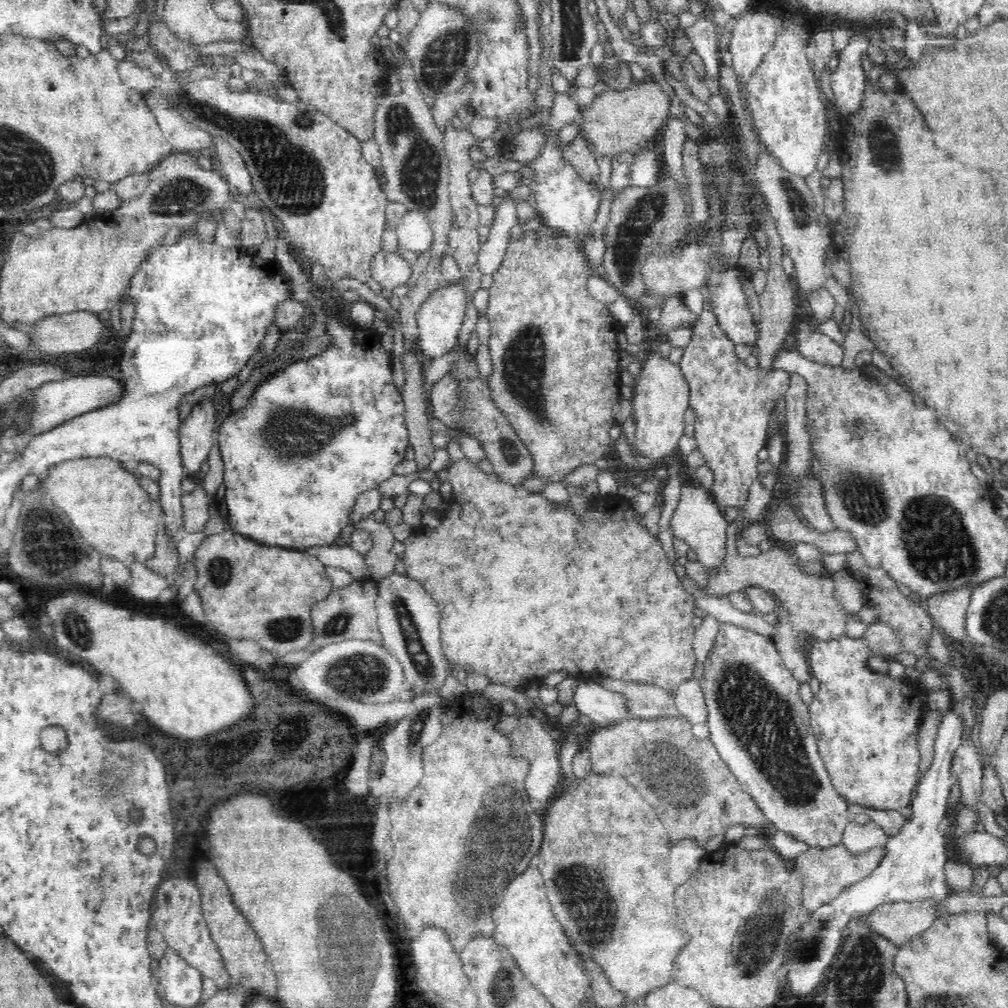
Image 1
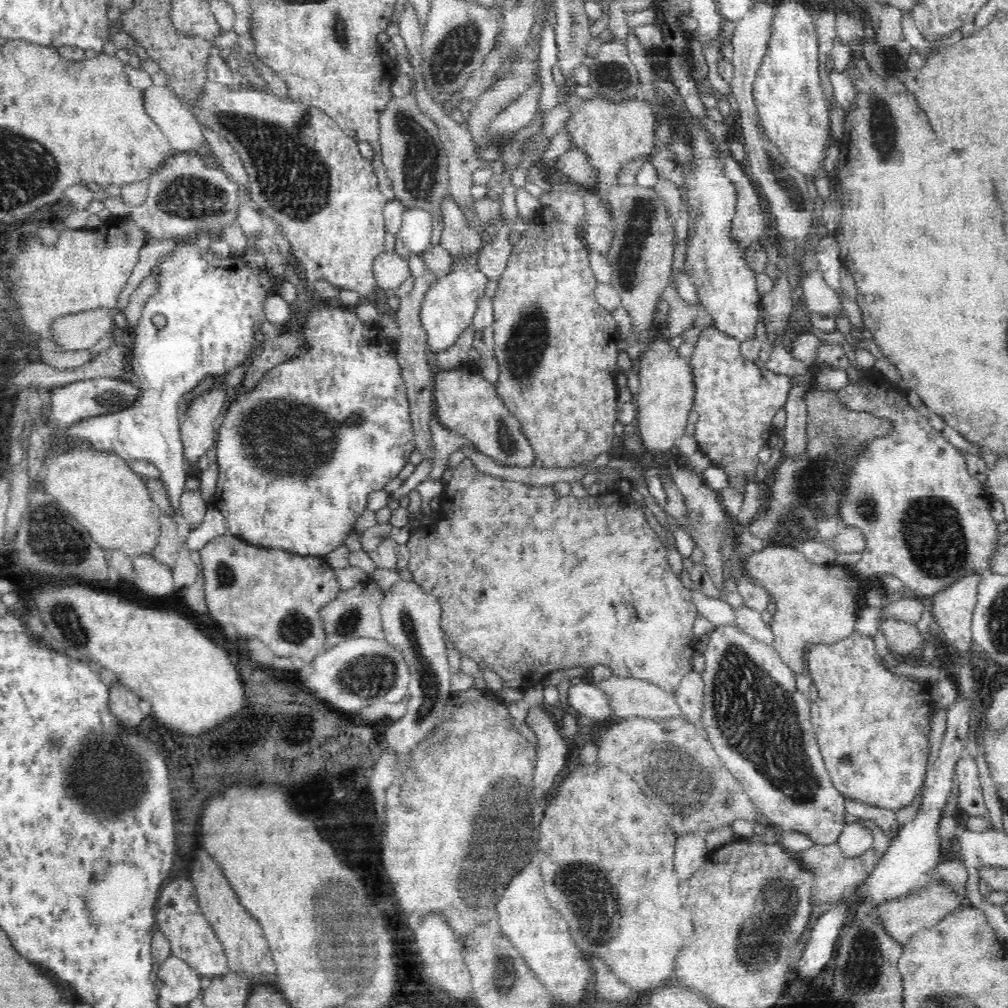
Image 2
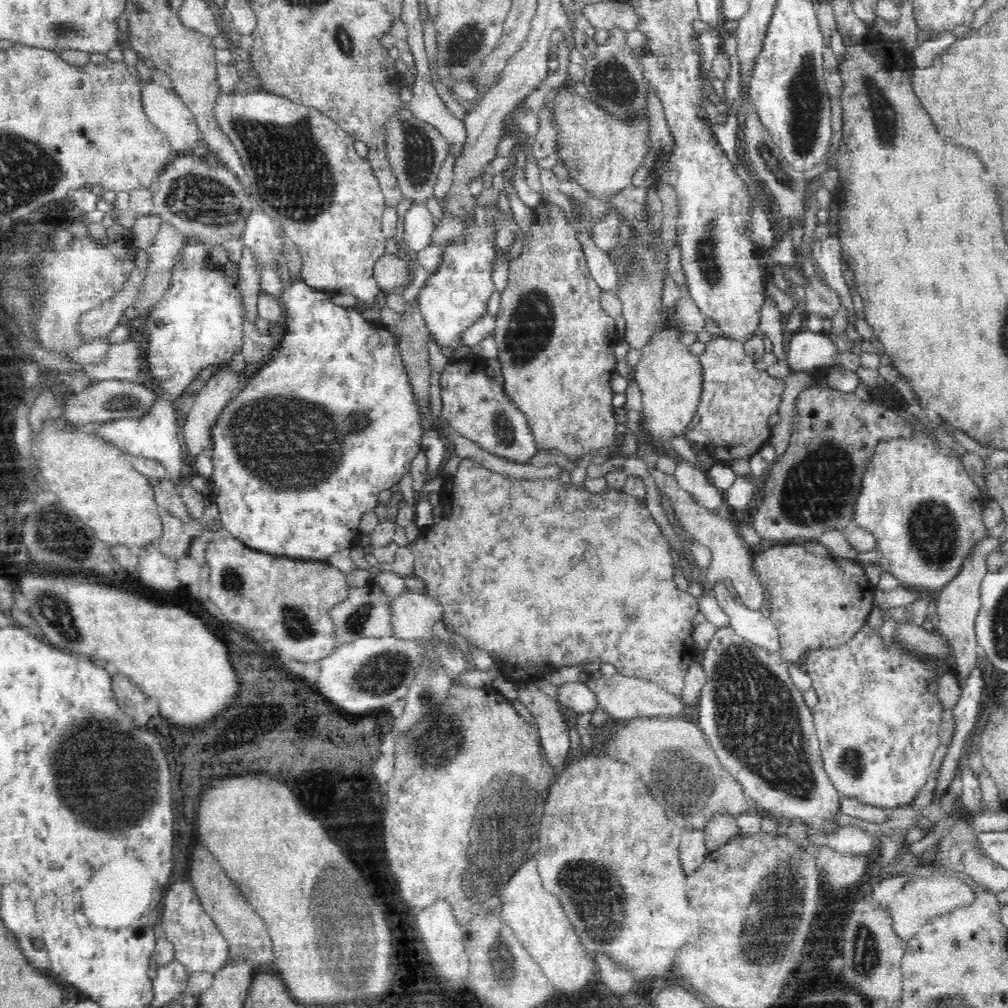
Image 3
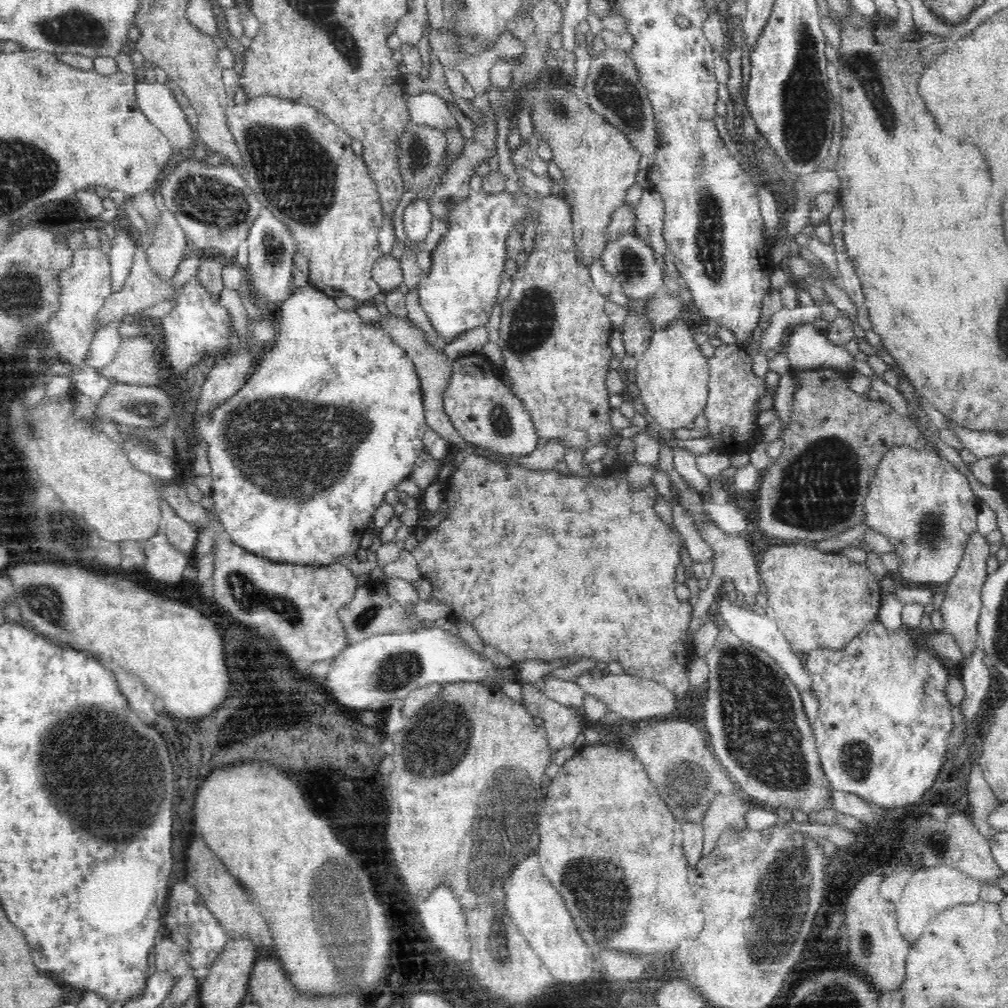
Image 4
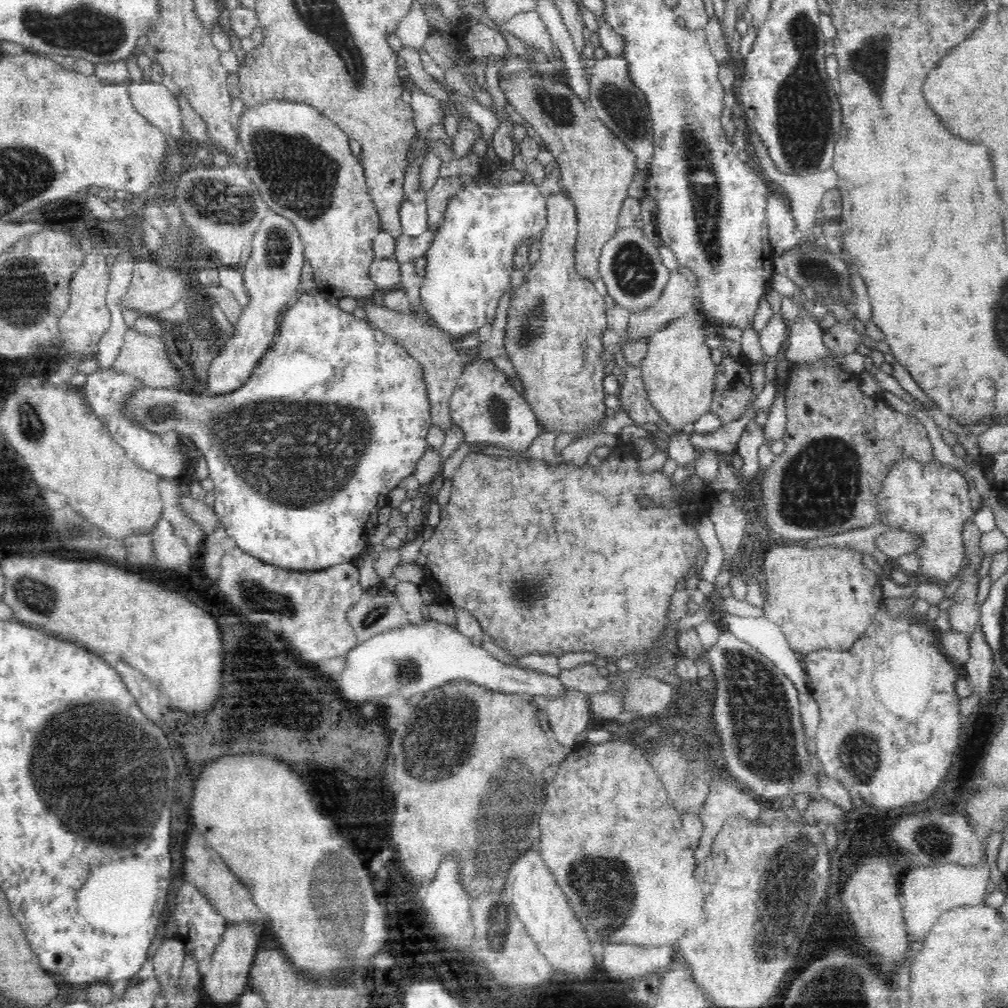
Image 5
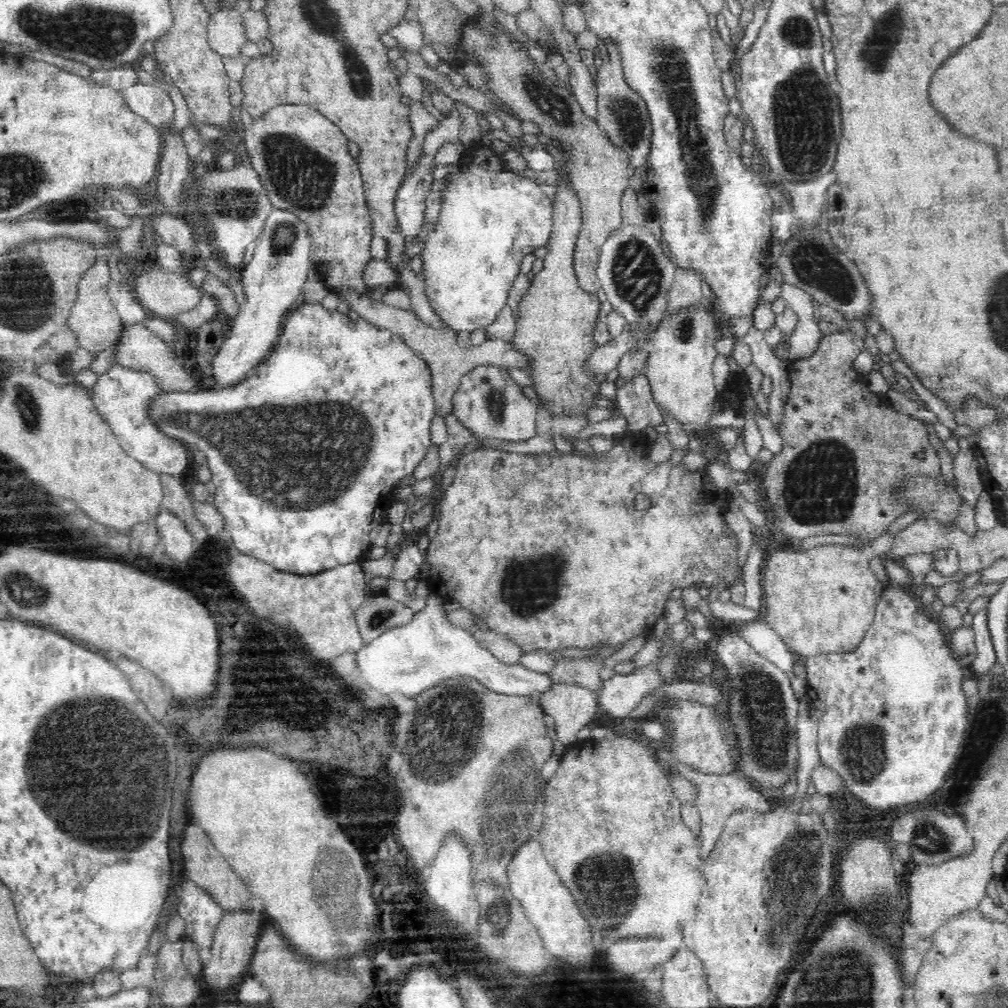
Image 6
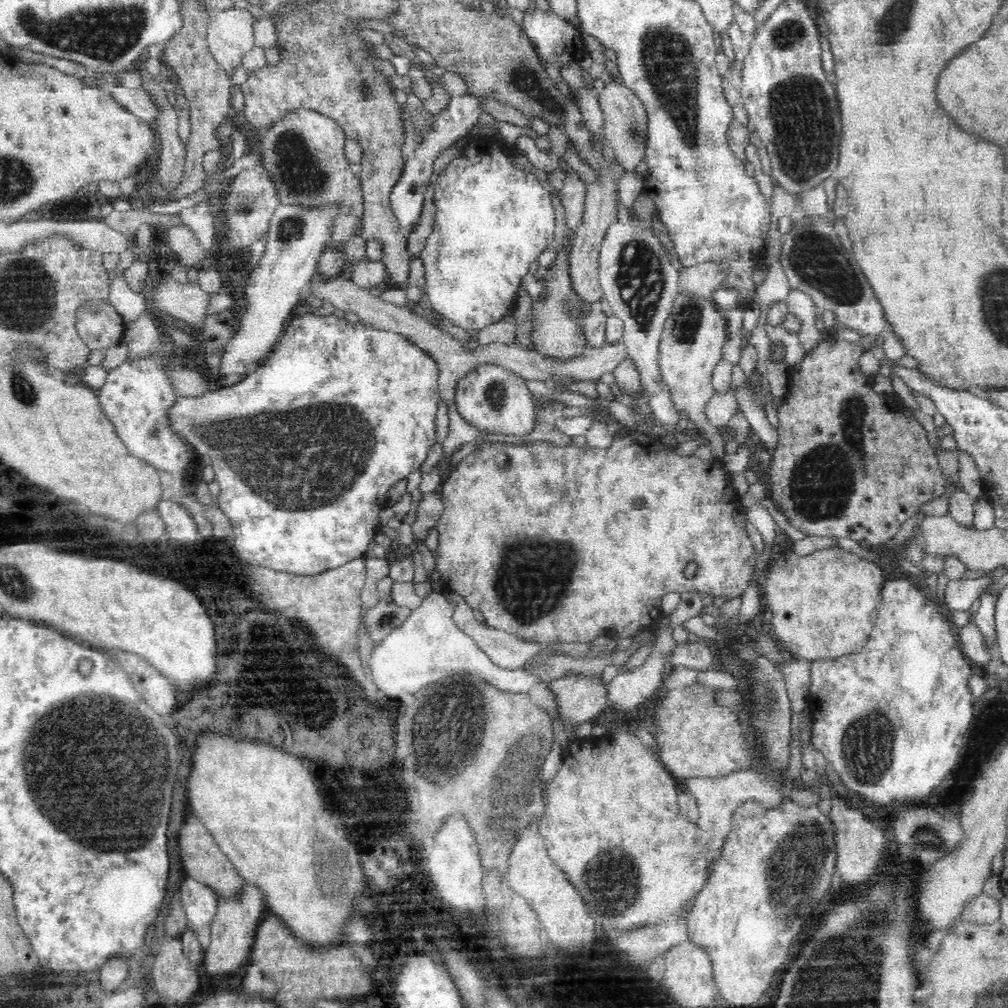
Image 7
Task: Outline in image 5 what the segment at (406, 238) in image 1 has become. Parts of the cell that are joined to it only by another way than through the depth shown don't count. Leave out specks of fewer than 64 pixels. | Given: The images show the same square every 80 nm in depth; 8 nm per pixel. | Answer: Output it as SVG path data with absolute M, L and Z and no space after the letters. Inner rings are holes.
M419 186L410 196L404 196L399 209L401 232L408 237L418 237L429 228L429 215L427 212L427 194Z

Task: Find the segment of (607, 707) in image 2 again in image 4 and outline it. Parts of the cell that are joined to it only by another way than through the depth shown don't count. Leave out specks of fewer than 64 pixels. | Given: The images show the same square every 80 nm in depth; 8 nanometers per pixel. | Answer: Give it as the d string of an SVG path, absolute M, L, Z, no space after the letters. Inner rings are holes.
M548 676L542 678L540 682L536 682L535 686L550 699L556 700L563 706L575 708L579 712L584 708L586 698L589 698L586 690L581 688L581 684L550 678Z

